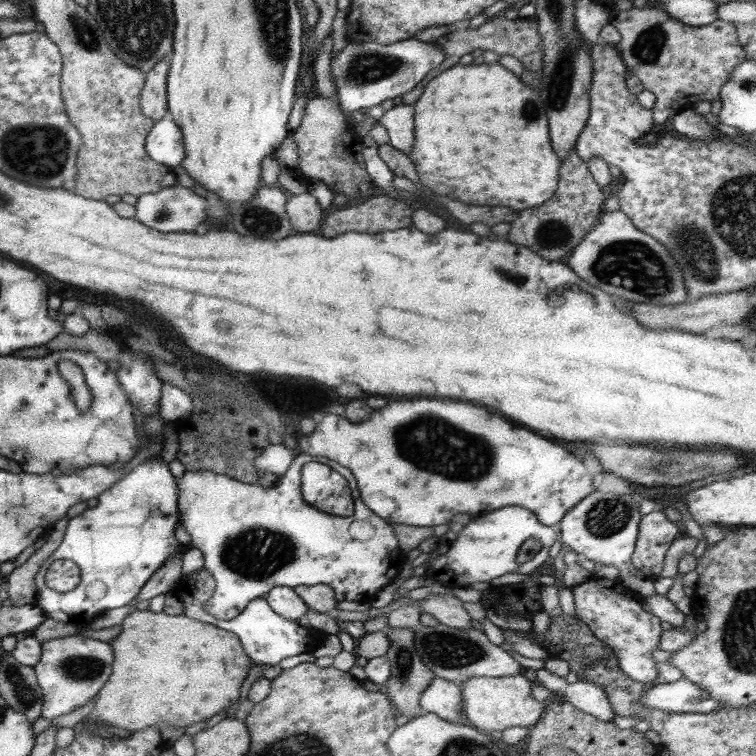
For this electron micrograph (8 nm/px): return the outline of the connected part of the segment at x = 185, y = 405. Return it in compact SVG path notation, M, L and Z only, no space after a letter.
M163 381L159 402L159 415L164 422L187 417L192 414L193 408L194 405L188 392Z

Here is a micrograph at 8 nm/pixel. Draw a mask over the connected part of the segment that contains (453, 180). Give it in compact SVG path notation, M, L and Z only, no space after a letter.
M497 63L458 64L437 74L413 104L414 142L408 158L420 179L420 195L430 197L424 188L436 194L488 206L510 206L514 210L534 208L553 198L558 188L562 164L554 154L548 136L548 118L540 96L526 88L516 74Z

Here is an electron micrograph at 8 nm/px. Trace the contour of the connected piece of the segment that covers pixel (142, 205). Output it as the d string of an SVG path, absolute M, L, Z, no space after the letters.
M176 184L170 186L170 188L162 188L160 192L146 193L138 197L133 218L144 224L144 226L159 232L192 233L192 230L202 220L208 220L205 211L206 202L202 196L198 196L192 189Z

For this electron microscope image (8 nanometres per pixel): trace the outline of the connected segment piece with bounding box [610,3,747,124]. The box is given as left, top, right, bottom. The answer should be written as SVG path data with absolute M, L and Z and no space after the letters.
M650 3L642 8L614 11L610 23L621 34L620 42L616 46L627 66L628 75L636 76L642 82L645 93L656 98L650 110L655 124L664 124L682 108L694 107L700 101L711 102L718 98L722 85L732 71L747 59L739 43L737 28L725 20L718 19L706 26L690 26L670 16L659 5L653 6Z

